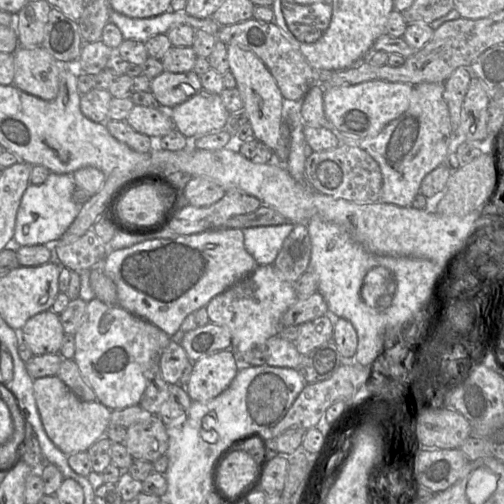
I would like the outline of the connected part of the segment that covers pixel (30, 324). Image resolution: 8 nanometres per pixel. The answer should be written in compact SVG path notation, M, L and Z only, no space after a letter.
M46 310L28 319L21 337L34 356L59 353L65 335L59 315Z

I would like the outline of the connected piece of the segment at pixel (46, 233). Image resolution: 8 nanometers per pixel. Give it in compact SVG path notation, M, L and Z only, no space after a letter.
M50 173L40 185L29 184L26 188L16 215L13 239L19 247L55 242L70 227L78 216L81 205L74 201L76 189L73 173Z

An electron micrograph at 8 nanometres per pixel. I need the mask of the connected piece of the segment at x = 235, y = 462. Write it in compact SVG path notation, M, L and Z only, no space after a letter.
M236 451L227 455L215 472L218 489L225 495L235 495L255 476L257 462L248 453Z

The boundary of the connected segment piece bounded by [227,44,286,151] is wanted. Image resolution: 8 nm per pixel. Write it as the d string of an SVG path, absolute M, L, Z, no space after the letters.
M228 45L229 71L236 80L243 101L243 108L254 132L254 138L263 142L271 150L280 144L281 124L285 120L286 102L283 98L275 78L262 60L252 51L245 50L238 45Z

